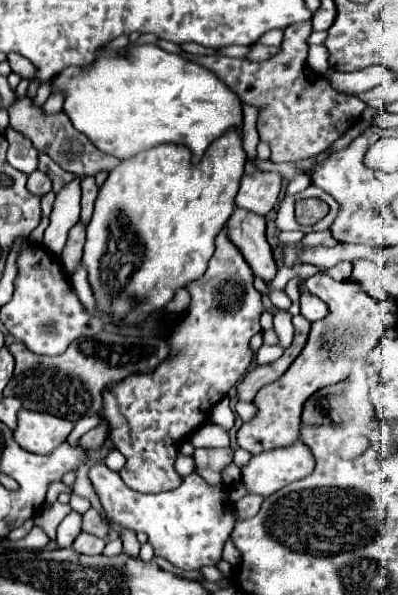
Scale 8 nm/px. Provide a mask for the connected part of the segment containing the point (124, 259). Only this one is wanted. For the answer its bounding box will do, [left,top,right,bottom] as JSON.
[83,129,247,327]

